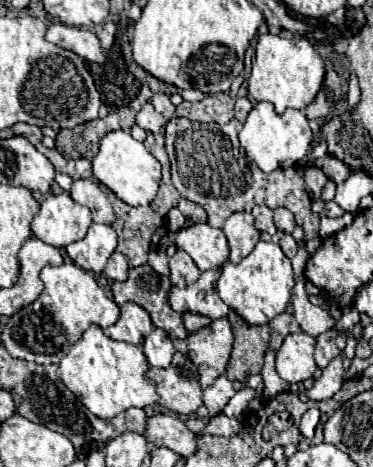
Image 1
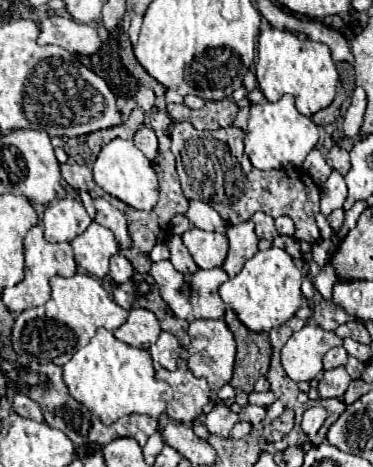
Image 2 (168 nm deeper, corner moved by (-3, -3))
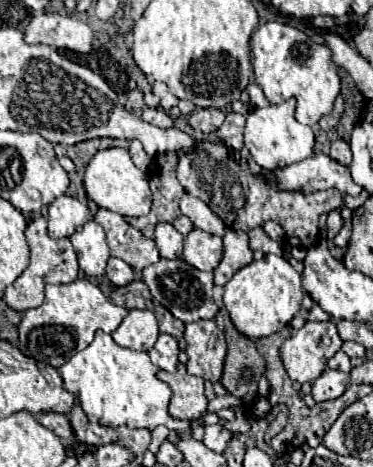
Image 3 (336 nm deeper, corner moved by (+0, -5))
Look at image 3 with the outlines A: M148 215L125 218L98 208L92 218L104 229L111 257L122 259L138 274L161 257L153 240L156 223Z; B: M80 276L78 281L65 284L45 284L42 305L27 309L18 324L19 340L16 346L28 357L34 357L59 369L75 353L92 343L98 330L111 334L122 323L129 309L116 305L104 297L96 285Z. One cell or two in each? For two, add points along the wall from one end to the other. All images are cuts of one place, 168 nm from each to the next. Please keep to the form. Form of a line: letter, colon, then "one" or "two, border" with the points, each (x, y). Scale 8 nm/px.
A: two, border (125, 220), (139, 230), (152, 239)
B: one

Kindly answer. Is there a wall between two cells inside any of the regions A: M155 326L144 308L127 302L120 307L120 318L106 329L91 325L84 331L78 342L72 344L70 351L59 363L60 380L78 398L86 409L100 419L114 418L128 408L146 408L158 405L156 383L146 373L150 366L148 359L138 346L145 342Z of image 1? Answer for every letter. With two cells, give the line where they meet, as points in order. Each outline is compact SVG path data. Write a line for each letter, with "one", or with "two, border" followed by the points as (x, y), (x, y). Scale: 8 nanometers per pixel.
A: two, border (103, 329), (109, 337), (128, 341), (137, 346)

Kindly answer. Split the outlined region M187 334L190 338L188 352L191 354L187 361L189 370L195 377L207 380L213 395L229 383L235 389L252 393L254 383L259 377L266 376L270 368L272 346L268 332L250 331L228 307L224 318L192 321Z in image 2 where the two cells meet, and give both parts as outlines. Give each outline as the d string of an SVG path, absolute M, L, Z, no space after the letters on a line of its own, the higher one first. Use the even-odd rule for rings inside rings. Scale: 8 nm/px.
M228 307L224 320L236 342L236 359L230 384L247 394L252 393L254 383L259 377L266 376L270 368L272 346L269 334L250 331Z
M224 318L221 319L197 319L190 323L187 334L189 334L190 344L188 348L189 360L187 364L189 370L197 378L207 380L209 389L213 395L221 387L229 384L233 376L234 362L236 359L236 342L232 331L227 327Z

